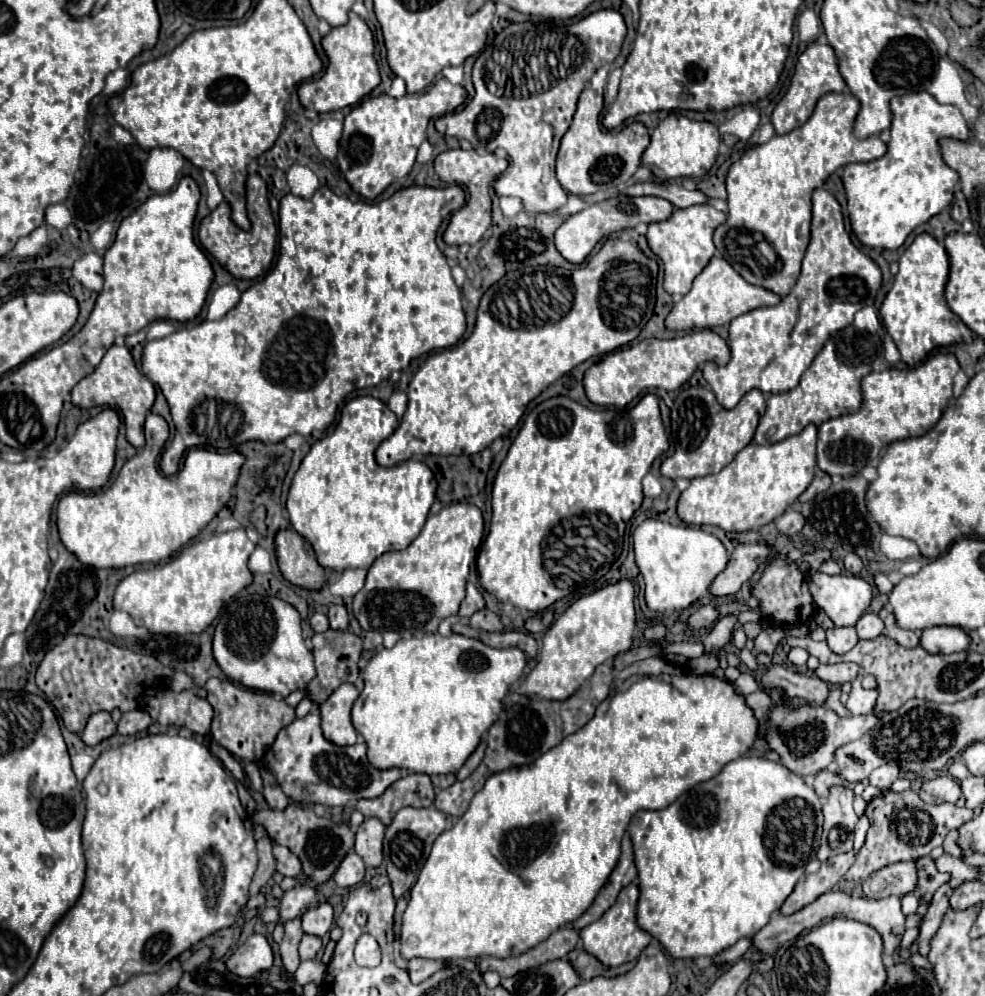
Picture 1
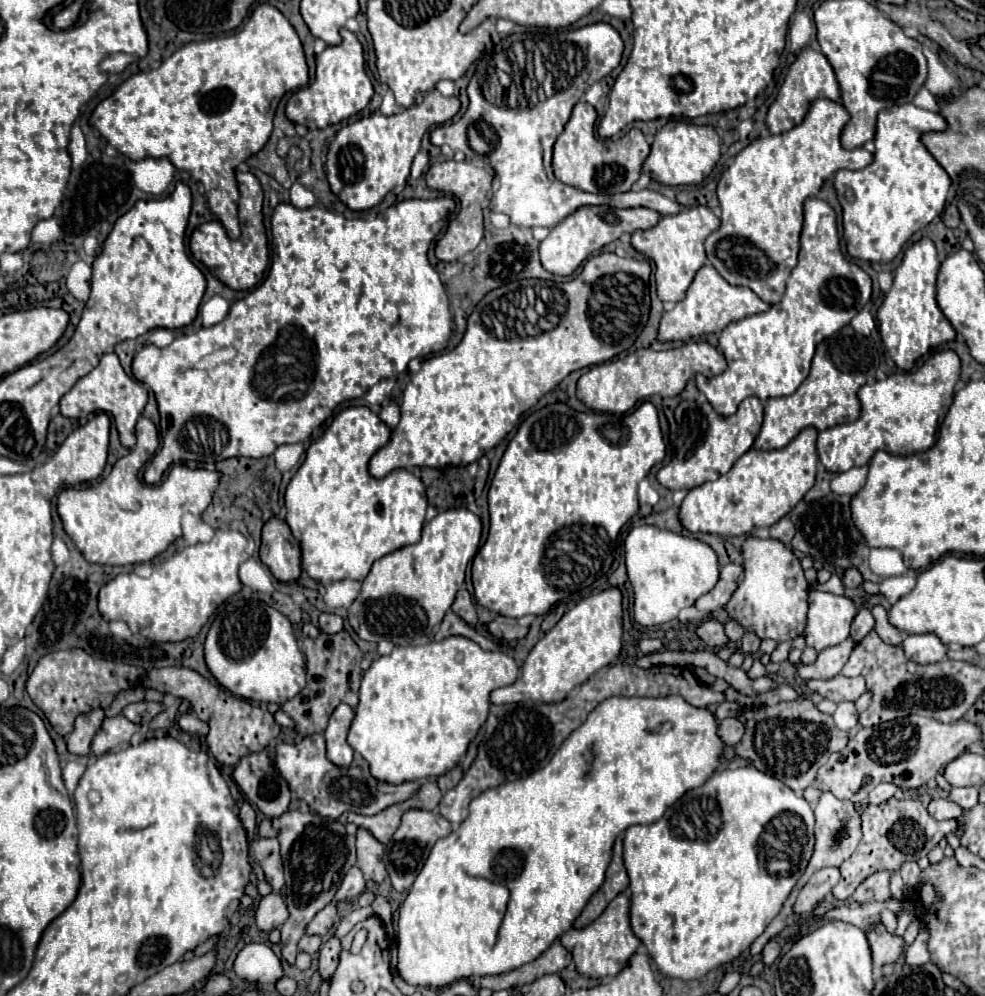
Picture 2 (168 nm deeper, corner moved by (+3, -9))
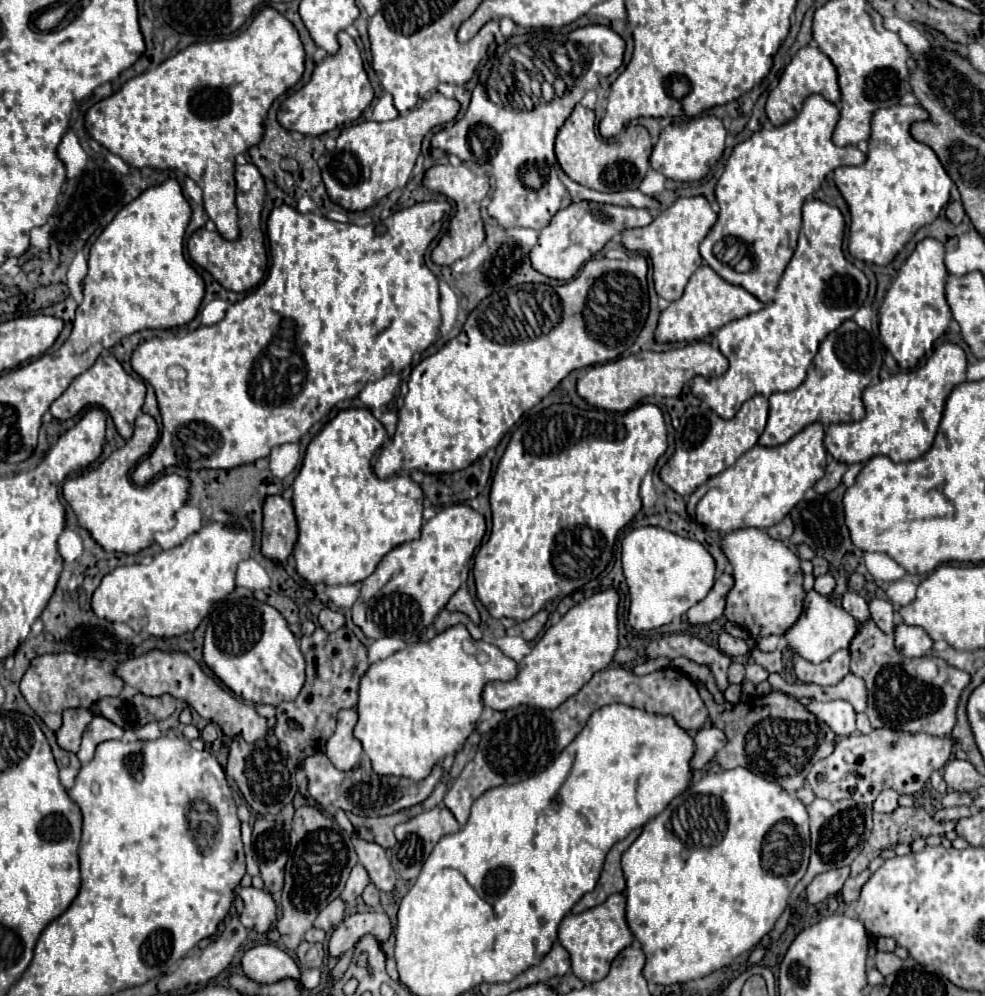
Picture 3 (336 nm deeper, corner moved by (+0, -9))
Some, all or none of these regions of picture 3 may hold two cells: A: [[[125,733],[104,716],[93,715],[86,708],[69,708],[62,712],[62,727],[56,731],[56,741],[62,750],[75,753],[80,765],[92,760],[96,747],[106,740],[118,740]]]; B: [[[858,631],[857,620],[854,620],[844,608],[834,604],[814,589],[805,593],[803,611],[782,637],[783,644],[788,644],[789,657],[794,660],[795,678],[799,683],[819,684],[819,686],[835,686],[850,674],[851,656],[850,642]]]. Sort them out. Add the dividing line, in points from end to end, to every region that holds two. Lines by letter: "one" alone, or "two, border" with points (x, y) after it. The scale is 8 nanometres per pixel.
A: two, border (93, 715), (81, 734), (78, 749), (74, 752)
B: two, border (848, 649), (837, 649), (818, 663), (808, 661), (796, 652), (790, 653)

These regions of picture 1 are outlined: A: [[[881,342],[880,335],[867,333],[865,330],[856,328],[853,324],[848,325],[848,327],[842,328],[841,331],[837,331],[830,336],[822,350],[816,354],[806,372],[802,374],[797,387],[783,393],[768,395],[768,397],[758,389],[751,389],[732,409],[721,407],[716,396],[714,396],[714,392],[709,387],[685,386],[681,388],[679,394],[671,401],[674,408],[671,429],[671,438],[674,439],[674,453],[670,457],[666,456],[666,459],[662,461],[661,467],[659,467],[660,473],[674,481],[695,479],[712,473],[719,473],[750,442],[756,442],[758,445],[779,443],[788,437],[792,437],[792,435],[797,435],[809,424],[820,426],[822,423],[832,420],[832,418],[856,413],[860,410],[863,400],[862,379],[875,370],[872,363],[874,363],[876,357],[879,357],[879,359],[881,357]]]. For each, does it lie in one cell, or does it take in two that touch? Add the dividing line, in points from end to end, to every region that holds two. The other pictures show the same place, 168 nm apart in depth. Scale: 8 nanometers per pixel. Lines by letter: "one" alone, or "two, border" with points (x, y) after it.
A: two, border (767, 397), (765, 410), (759, 418), (752, 437), (753, 441)

